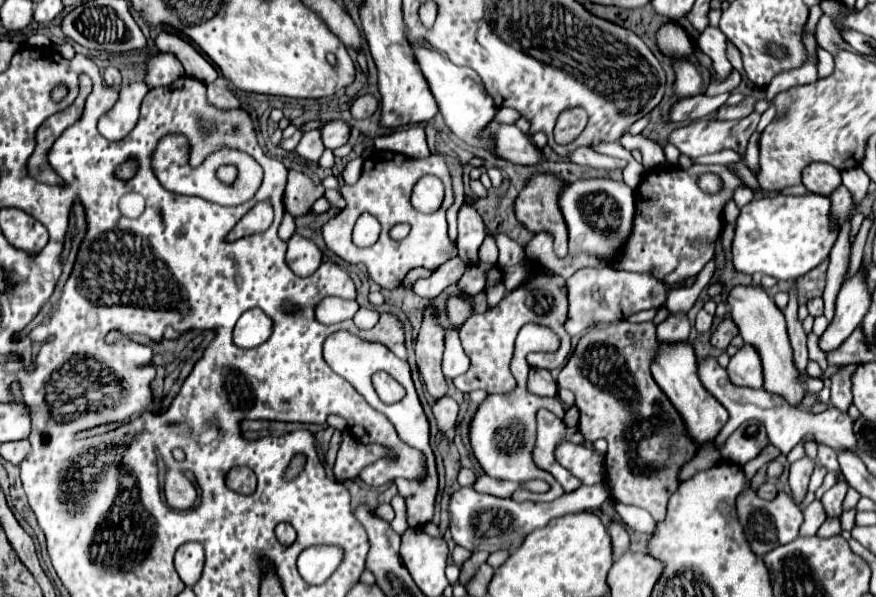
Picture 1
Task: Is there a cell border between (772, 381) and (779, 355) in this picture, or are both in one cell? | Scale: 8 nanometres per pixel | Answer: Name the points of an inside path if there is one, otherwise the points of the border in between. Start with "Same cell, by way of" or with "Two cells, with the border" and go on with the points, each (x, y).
Same cell, by way of (776, 368)

